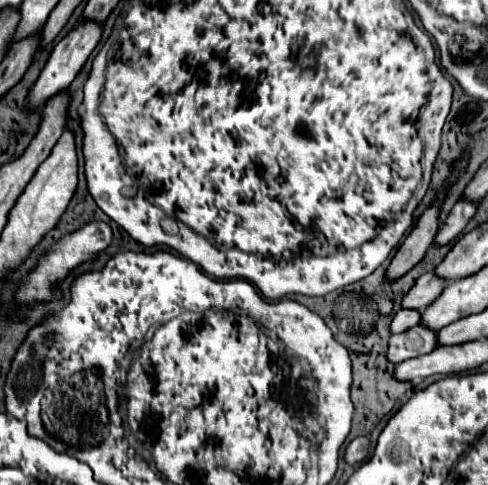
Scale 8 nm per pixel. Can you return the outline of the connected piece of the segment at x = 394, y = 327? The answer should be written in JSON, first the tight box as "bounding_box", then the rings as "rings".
{"bounding_box":[391,308,421,334],"rings":[[[403,308],[395,314],[393,322],[391,322],[391,332],[397,334],[397,332],[405,332],[407,328],[415,326],[421,322],[421,310],[417,308]]]}

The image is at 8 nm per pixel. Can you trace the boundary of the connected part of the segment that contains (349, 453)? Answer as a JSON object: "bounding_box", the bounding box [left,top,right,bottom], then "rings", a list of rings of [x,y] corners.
{"bounding_box":[345,436,371,464],"rings":[[[359,436],[355,438],[347,450],[345,450],[345,460],[347,464],[357,464],[357,462],[363,462],[369,454],[369,448],[371,448],[371,440],[367,436]]]}

